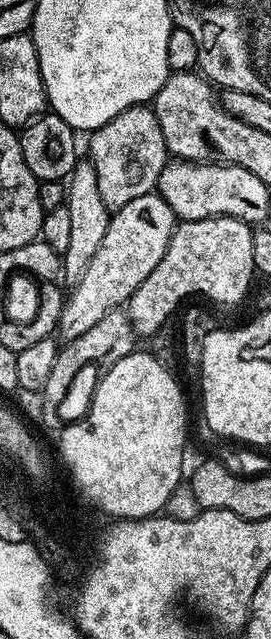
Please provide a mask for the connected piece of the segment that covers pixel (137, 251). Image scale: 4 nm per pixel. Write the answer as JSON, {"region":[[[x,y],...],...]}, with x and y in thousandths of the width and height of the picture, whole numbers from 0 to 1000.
{"region":[[[576,300],[498,307],[483,319],[454,319],[454,326],[413,330],[395,369],[380,369],[365,394],[351,394],[336,413],[321,413],[306,432],[280,437],[273,448],[284,449],[251,455],[225,490],[221,527],[251,532],[306,526],[306,520],[365,507],[380,495],[458,480],[498,451],[513,451],[513,444],[557,432],[572,413],[601,407],[601,394],[616,394],[642,352],[638,327]]]}

